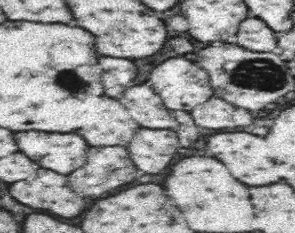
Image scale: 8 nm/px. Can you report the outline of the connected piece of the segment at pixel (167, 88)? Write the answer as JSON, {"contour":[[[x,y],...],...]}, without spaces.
{"contour":[[[172,57],[152,69],[150,83],[168,109],[192,111],[196,105],[212,97],[208,77],[208,71],[196,67],[192,61]]]}

